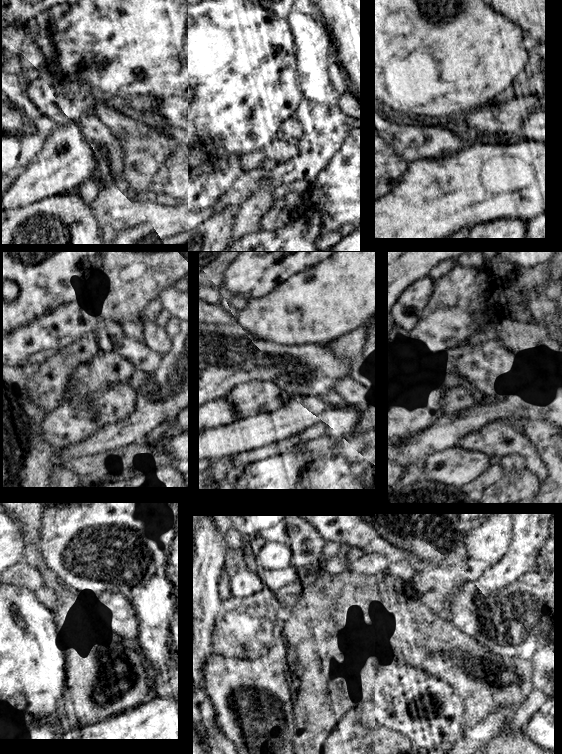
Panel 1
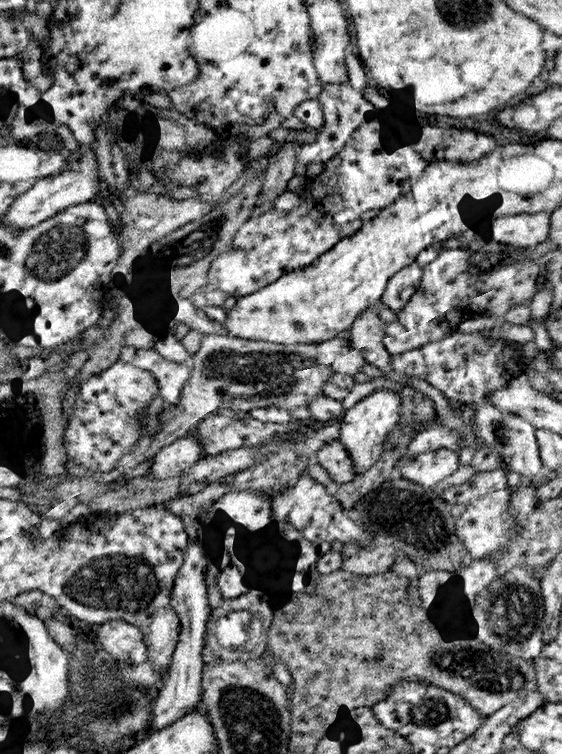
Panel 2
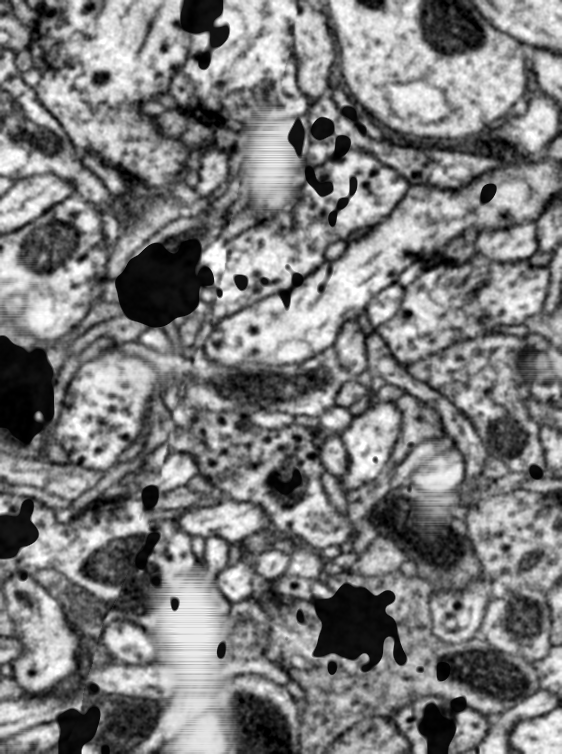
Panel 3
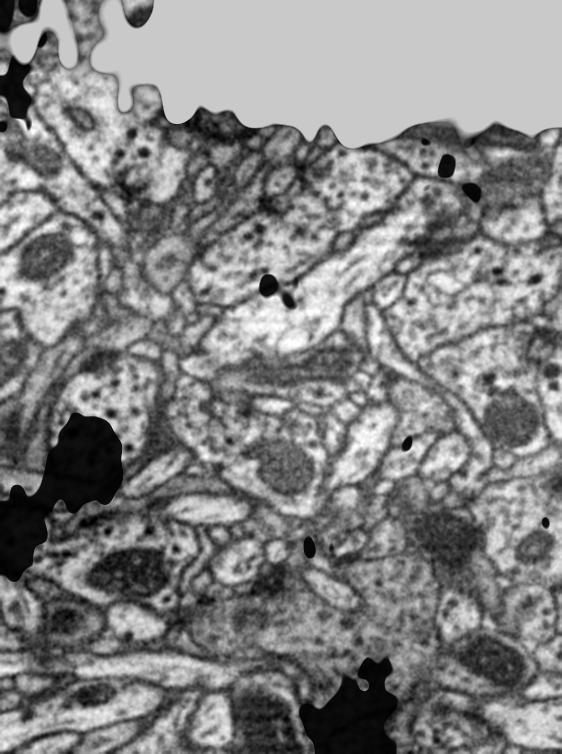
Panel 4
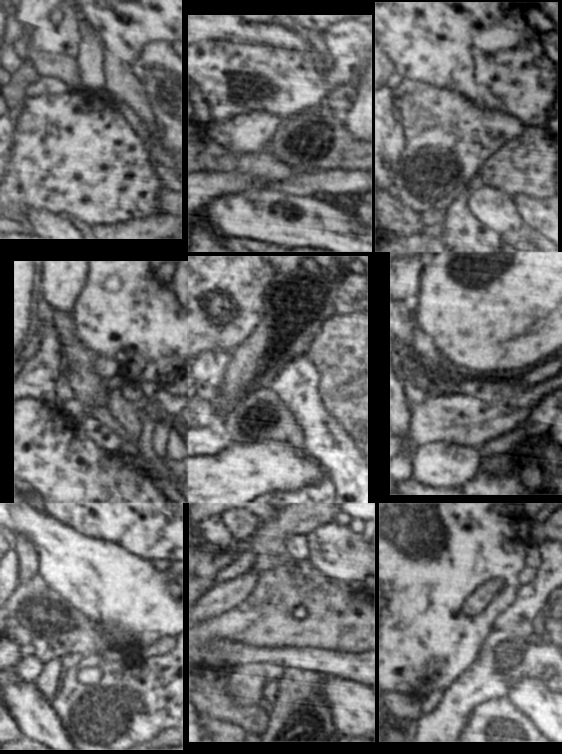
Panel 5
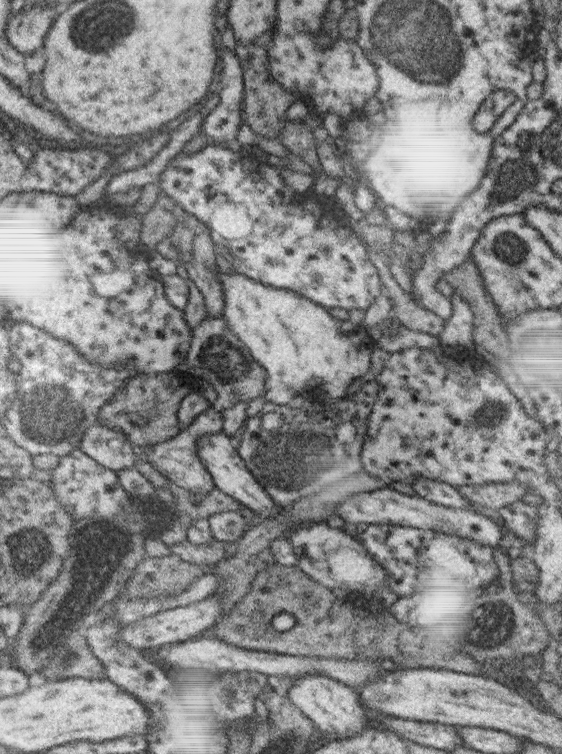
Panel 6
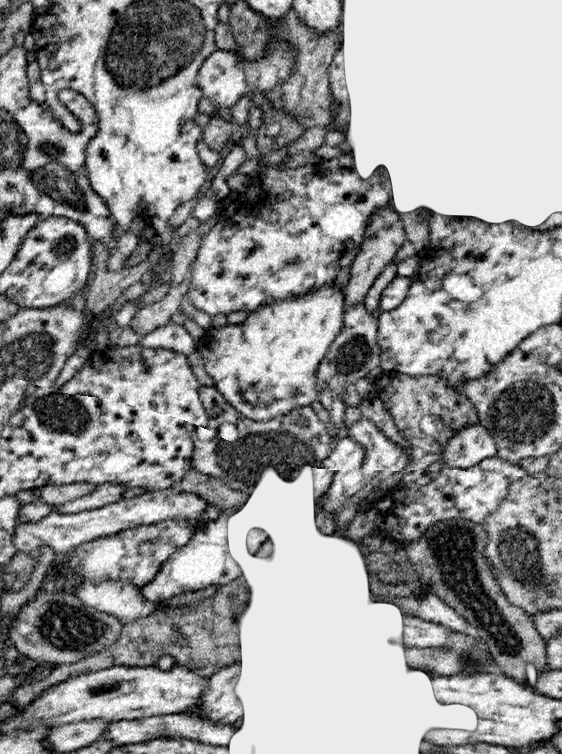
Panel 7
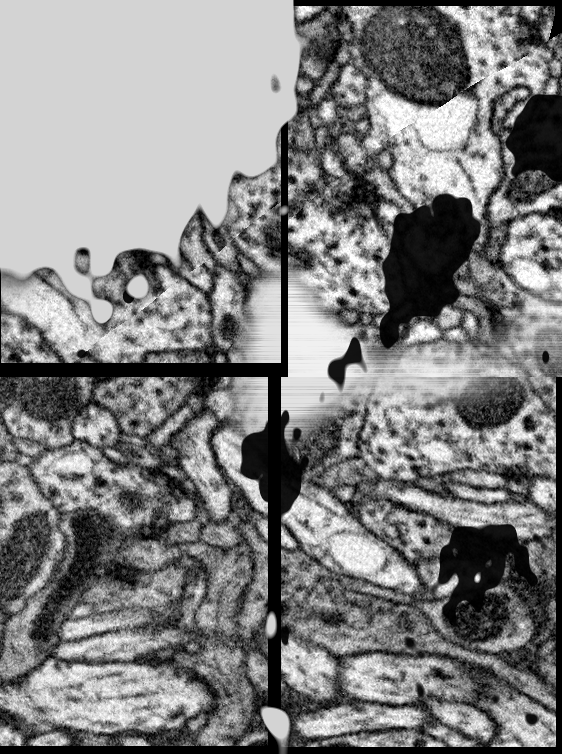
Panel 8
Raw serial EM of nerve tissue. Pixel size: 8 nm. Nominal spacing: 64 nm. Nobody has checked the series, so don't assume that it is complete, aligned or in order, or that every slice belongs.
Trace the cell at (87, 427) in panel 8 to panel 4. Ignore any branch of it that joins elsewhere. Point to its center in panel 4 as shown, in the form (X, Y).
(444, 458)

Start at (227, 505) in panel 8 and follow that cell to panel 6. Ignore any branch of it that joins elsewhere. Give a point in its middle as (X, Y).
(177, 460)

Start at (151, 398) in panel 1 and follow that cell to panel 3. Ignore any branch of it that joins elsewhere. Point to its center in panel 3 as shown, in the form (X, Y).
(309, 389)

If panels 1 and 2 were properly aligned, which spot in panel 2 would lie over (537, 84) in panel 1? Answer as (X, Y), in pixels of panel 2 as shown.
(558, 82)

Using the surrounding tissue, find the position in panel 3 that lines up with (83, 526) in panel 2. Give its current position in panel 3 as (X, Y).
(99, 506)

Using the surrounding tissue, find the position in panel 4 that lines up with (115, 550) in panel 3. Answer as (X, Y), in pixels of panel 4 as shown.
(111, 563)

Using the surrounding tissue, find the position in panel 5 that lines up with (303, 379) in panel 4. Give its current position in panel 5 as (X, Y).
(76, 632)

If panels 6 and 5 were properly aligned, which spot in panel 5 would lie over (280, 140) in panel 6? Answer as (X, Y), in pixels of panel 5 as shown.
(95, 395)

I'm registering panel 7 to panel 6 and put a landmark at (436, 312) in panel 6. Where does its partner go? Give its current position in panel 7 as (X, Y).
(136, 314)

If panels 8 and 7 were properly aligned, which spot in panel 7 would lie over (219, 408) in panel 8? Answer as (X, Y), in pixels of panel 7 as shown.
(350, 426)

